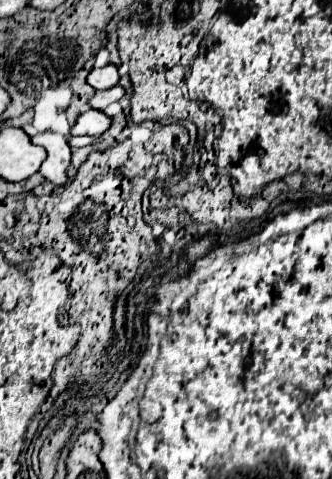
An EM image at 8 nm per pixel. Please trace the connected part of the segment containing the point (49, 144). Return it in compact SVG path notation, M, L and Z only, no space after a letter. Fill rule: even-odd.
M41 132L31 138L33 144L43 146L47 150L47 156L41 164L41 174L51 180L57 186L63 186L67 182L67 166L71 162L71 148L67 144L67 138L57 132Z

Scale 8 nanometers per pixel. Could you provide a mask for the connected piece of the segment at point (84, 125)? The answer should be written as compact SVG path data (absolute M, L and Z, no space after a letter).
M83 108L77 122L71 126L71 136L101 136L109 126L109 116L93 108Z

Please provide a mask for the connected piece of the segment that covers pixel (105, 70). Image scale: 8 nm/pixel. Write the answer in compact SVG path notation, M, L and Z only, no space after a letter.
M107 64L103 68L93 68L87 74L87 84L91 84L95 90L107 90L119 82L119 72L115 64Z

